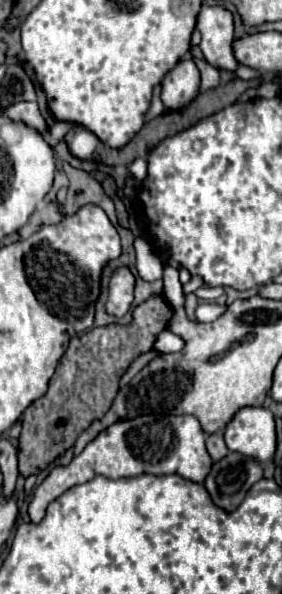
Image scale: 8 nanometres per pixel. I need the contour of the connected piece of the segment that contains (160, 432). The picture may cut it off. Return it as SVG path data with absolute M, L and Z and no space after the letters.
M142 415L132 421L118 421L108 431L102 431L86 449L72 459L68 467L56 467L44 479L42 485L34 489L28 515L32 523L40 523L46 515L48 503L60 497L74 485L102 475L106 479L136 477L136 475L180 475L194 483L204 483L208 471L212 469L212 459L204 445L204 431L196 417L192 415Z

